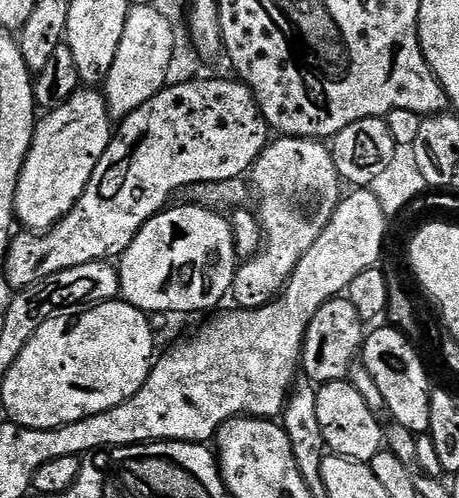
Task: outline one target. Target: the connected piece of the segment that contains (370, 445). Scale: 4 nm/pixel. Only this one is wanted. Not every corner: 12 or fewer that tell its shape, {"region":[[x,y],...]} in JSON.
{"region":[[349,381],[321,384],[316,410],[333,454],[369,465],[383,424]]}

